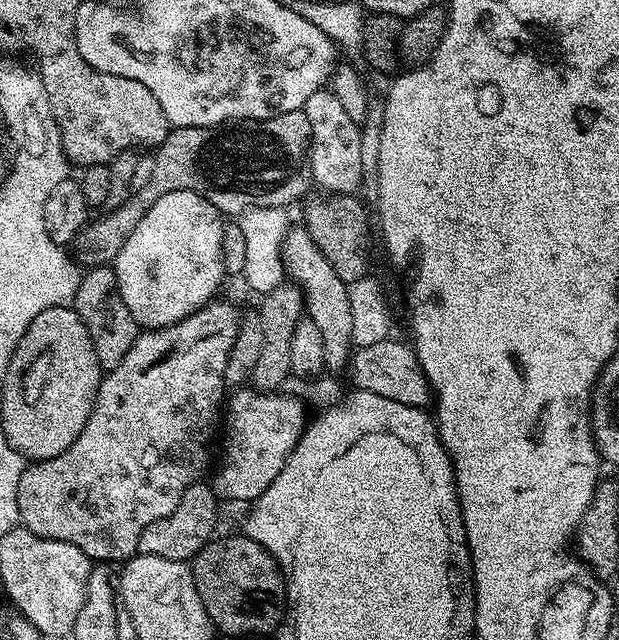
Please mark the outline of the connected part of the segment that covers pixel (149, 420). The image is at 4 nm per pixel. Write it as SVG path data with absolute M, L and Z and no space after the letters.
M221 300L208 301L202 309L187 315L187 319L174 325L138 332L135 343L131 343L131 351L127 351L127 355L123 355L123 363L119 363L119 367L108 370L102 376L101 386L97 392L91 415L83 427L83 431L79 431L75 443L71 443L71 447L67 447L67 451L63 451L63 455L55 455L46 461L34 461L26 464L23 475L19 479L19 495L17 496L19 515L21 516L20 524L24 528L30 529L32 533L43 539L71 543L97 563L124 563L130 557L138 556L139 535L143 535L143 531L147 527L151 527L151 523L155 523L155 519L163 519L163 515L171 515L171 511L175 511L175 507L179 507L179 499L183 499L183 491L187 491L187 487L198 484L204 478L201 476L204 475L205 464L209 461L209 436L213 433L213 424L216 421L218 424L219 410L227 397L225 384L227 355L231 351L231 343L235 343L235 335L243 320L243 313L240 313L231 302Z

